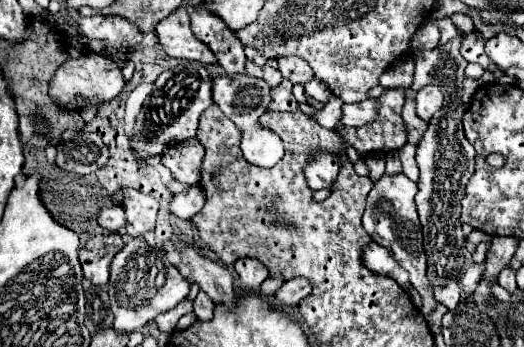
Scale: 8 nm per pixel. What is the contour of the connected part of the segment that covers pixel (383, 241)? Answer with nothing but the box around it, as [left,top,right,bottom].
[363,173,439,315]

